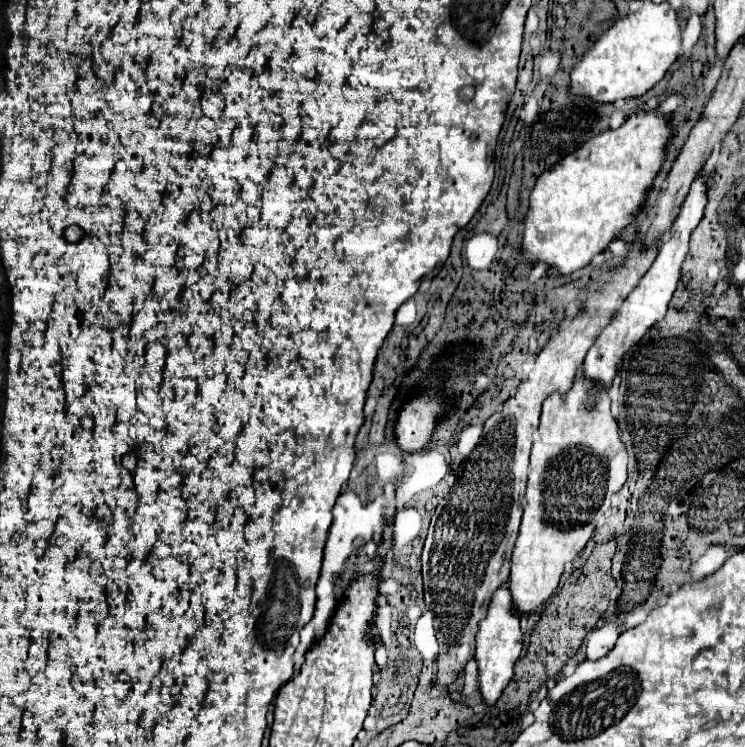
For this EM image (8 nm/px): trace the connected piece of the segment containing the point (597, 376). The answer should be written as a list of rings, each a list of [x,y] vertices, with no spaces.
[[[701,169],[699,175],[695,177],[683,205],[681,211],[677,215],[677,219],[673,221],[673,227],[667,235],[667,239],[663,239],[661,247],[659,247],[659,255],[653,261],[653,265],[649,267],[649,271],[643,275],[643,279],[637,283],[637,287],[627,295],[627,299],[623,301],[623,305],[615,311],[611,323],[599,333],[599,337],[595,339],[593,347],[587,351],[585,363],[583,363],[583,371],[587,373],[587,377],[597,385],[597,387],[605,387],[609,389],[613,377],[617,375],[617,365],[623,361],[625,353],[639,343],[639,339],[651,329],[651,325],[655,325],[657,321],[661,321],[667,313],[667,305],[675,293],[675,287],[681,279],[681,265],[685,261],[687,255],[687,247],[689,247],[689,237],[691,231],[699,225],[701,217],[703,217],[703,209],[707,205],[707,183],[705,183],[705,171]]]

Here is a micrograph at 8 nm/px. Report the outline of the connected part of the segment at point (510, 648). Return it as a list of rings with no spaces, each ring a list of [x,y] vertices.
[[[501,585],[493,593],[493,597],[489,601],[487,617],[481,619],[479,631],[477,631],[477,655],[475,657],[479,661],[479,689],[481,689],[487,705],[495,705],[495,701],[501,697],[503,689],[513,679],[513,665],[519,659],[521,649],[523,649],[521,635],[523,635],[523,631],[521,631],[519,615],[515,611],[511,589],[509,589],[509,585]]]

